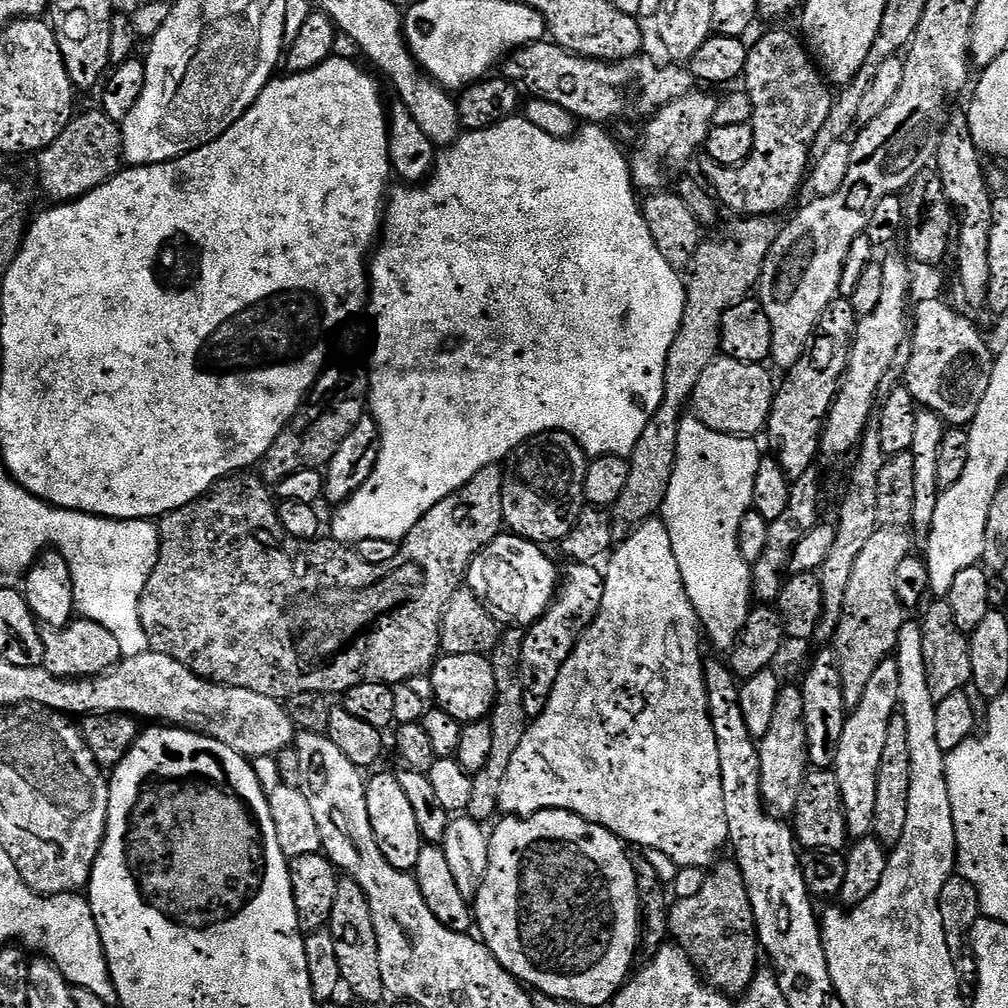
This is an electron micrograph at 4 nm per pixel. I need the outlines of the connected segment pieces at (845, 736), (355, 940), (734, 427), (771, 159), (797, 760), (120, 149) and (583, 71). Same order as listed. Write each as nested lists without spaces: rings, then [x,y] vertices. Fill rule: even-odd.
[[[886,659],[874,678],[866,682],[866,690],[860,703],[851,709],[846,726],[842,730],[842,746],[838,746],[838,762],[835,774],[842,790],[844,813],[848,822],[848,835],[861,838],[873,835],[876,826],[876,803],[878,802],[878,776],[882,766],[882,752],[886,750],[886,734],[890,722],[900,708],[900,674],[898,662]]]
[[[349,876],[340,879],[338,894],[334,898],[330,931],[338,953],[338,970],[342,970],[342,981],[346,988],[368,1004],[378,1003],[386,996],[382,980],[382,962],[378,958],[378,934],[374,930],[374,918],[366,894],[362,886]]]
[[[725,355],[712,360],[692,391],[690,408],[696,411],[693,412],[695,419],[701,420],[710,430],[727,436],[759,437],[759,432],[761,435],[767,429],[778,391],[766,369],[764,364],[738,362]]]
[[[768,32],[756,45],[753,43],[749,47],[742,84],[750,94],[750,100],[754,102],[751,123],[754,134],[752,152],[748,160],[736,168],[724,168],[707,158],[701,159],[700,168],[704,171],[703,179],[710,185],[719,203],[736,212],[732,214],[739,214],[741,217],[776,216],[783,208],[791,206],[792,199],[799,194],[803,184],[805,187],[812,160],[812,143],[818,138],[818,132],[822,130],[822,122],[826,122],[830,114],[834,92],[831,92],[833,89],[829,81],[825,79],[816,61],[812,59],[803,39],[792,32]]]
[[[781,687],[778,694],[778,706],[770,722],[770,730],[759,741],[760,749],[760,789],[769,812],[788,818],[795,813],[802,786],[807,778],[810,765],[808,762],[808,719],[804,713],[804,693],[799,687]]]
[[[95,110],[96,112],[84,112],[81,114],[73,115],[72,121],[66,126],[66,130],[62,134],[58,134],[58,138],[54,138],[54,142],[50,142],[48,148],[43,150],[35,157],[36,160],[36,172],[40,175],[40,188],[49,196],[49,201],[52,202],[71,202],[79,200],[80,197],[86,195],[88,192],[94,191],[98,186],[102,186],[108,180],[112,179],[117,172],[121,171],[122,161],[124,158],[124,135],[120,133],[120,124],[117,121],[108,117],[103,110]]]
[[[542,39],[507,53],[502,64],[502,75],[505,80],[511,80],[523,89],[529,97],[554,102],[570,110],[577,121],[604,126],[607,120],[616,120],[619,116],[639,122],[647,121],[662,106],[674,102],[674,98],[682,98],[693,92],[698,81],[691,71],[687,67],[667,63],[659,64],[647,54],[615,62],[591,60]]]

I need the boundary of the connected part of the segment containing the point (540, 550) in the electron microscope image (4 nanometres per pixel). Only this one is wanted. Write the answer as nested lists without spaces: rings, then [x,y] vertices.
[[[501,534],[468,567],[467,587],[492,609],[504,626],[531,626],[541,620],[558,595],[556,564],[541,545],[515,534]]]

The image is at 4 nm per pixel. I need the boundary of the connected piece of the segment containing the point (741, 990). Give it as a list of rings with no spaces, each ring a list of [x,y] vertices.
[[[721,859],[705,875],[701,893],[676,900],[669,907],[668,930],[671,939],[687,952],[703,979],[716,991],[739,998],[751,988],[761,967],[762,949],[742,870],[731,859]]]

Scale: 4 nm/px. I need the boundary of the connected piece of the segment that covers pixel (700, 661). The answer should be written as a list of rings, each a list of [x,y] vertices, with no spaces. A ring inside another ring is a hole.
[[[653,518],[633,528],[615,545],[607,564],[600,612],[591,626],[581,634],[575,650],[562,666],[558,682],[554,682],[554,690],[548,695],[548,705],[544,707],[543,714],[529,723],[528,732],[522,738],[522,746],[518,746],[510,762],[510,770],[506,772],[506,782],[502,782],[500,812],[509,816],[533,816],[539,812],[572,812],[589,824],[597,824],[610,830],[618,839],[624,841],[625,845],[637,844],[641,850],[653,848],[662,850],[662,854],[670,854],[670,858],[674,858],[674,862],[681,868],[711,869],[721,859],[720,851],[728,844],[722,766],[718,754],[718,738],[712,725],[712,711],[708,705],[708,687],[704,681],[706,656],[700,653],[702,625],[686,594],[682,570],[678,570],[678,558],[674,558],[674,546],[670,542],[667,523],[663,519]]]

